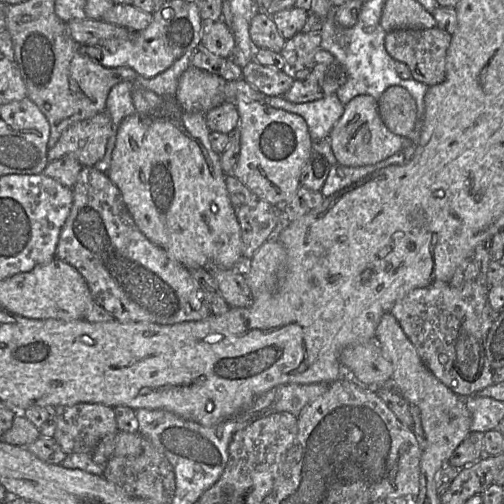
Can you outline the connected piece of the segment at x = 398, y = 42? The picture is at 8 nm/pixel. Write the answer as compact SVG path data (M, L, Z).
M438 27L430 29L398 28L389 31L385 37L385 49L395 60L405 63L413 79L428 86L441 83L445 79L446 54L451 43L451 35Z

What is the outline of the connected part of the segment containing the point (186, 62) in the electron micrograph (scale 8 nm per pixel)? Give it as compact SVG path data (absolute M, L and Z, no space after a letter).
M186 52L177 59L167 70L153 78L145 78L138 75L136 83L146 90L152 91L160 96L172 96L177 89L180 76L191 67L193 52Z

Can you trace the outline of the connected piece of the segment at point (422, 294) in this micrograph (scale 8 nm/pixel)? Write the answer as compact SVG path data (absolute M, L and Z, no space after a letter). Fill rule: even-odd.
M472 280L464 282L460 287L454 288L451 287L447 282L434 282L430 286L417 288L410 291L404 298L394 304L394 306L390 310L390 314L397 319L405 335L416 348L418 355L420 356L426 367L436 376L438 380L440 380L445 386L447 386L457 395L470 396L476 394L477 392L494 383L492 378L493 370L485 356L485 340L488 331L495 319L494 313L491 311L491 307L489 306L488 302L487 284L480 284L479 282Z

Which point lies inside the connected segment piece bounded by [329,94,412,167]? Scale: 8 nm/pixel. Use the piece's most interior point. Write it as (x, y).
(359, 138)

